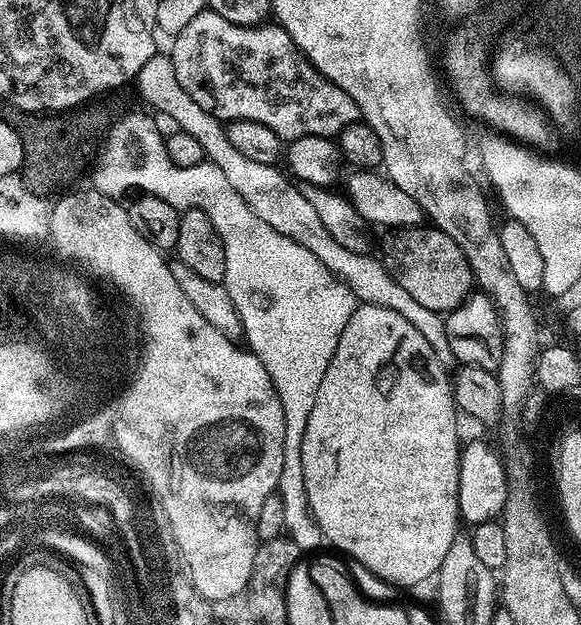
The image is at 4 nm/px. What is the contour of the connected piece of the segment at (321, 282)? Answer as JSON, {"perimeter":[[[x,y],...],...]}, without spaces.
{"perimeter":[[[127,111],[121,123],[111,126],[111,131],[113,135],[102,156],[101,167],[92,175],[93,191],[122,198],[129,188],[139,188],[139,193],[160,198],[173,208],[199,208],[212,218],[212,226],[220,234],[226,263],[222,284],[239,312],[245,343],[260,358],[264,370],[268,370],[268,378],[272,378],[272,386],[276,386],[280,398],[280,410],[284,410],[284,466],[280,469],[276,494],[284,502],[285,535],[308,554],[324,544],[324,537],[308,506],[300,446],[312,406],[316,406],[320,381],[328,370],[328,362],[332,362],[332,354],[336,354],[336,342],[354,313],[354,296],[312,250],[304,250],[304,246],[256,218],[216,165],[203,162],[187,168],[176,166],[168,158],[164,132],[152,117]]]}

